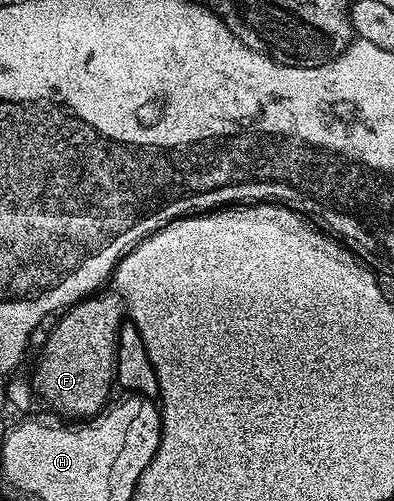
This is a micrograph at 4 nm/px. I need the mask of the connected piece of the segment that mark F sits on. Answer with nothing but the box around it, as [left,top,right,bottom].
[34,292,126,419]

